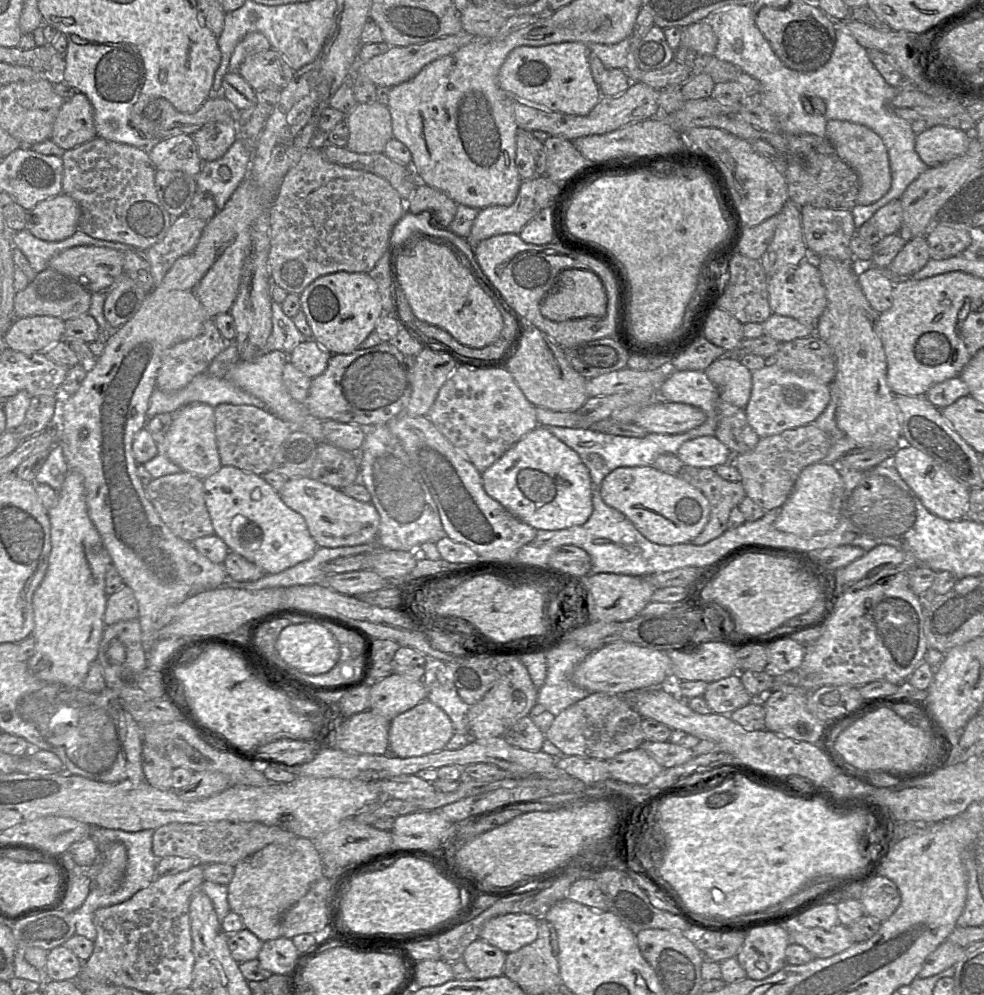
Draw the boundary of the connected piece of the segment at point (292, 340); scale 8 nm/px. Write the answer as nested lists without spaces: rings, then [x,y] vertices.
[[[272,302],[272,331],[261,356],[271,351],[280,350],[288,355],[301,342],[308,340],[296,327],[293,320],[286,316],[277,302]]]

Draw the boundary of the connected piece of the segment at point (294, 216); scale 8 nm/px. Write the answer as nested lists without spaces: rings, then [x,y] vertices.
[[[309,147],[299,162],[283,178],[277,196],[270,209],[270,251],[268,266],[272,282],[288,293],[294,293],[300,296],[303,290],[320,276],[338,271],[369,273],[390,248],[392,230],[406,211],[408,211],[406,202],[384,178],[370,172],[332,163],[325,158],[321,149]]]

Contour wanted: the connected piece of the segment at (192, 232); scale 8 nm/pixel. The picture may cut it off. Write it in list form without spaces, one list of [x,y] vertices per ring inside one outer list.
[[[185,214],[173,218],[163,240],[145,251],[151,265],[154,287],[162,282],[179,257],[195,249],[206,224],[206,220],[191,218]]]

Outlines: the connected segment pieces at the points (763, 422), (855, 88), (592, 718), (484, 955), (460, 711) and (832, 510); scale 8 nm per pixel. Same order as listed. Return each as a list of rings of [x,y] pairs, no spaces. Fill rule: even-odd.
[[[773,363],[752,372],[752,389],[744,407],[747,422],[760,438],[811,424],[826,409],[830,387],[808,374],[785,371]]]
[[[735,5],[710,14],[705,21],[710,24],[718,43],[714,56],[738,66],[757,79],[760,84],[759,102],[768,108],[779,123],[779,132],[785,135],[826,135],[829,120],[858,123],[878,134],[888,152],[891,187],[878,201],[870,205],[856,204],[851,213],[856,229],[871,219],[874,213],[894,199],[899,199],[905,189],[929,167],[915,150],[916,135],[911,122],[889,110],[889,102],[897,89],[889,85],[868,56],[868,50],[853,35],[837,24],[836,41],[830,60],[814,72],[799,72],[787,67],[775,54],[770,43],[755,24],[751,5]],[[741,39],[741,51],[733,49],[733,41]]]
[[[594,692],[555,716],[544,735],[545,739],[559,748],[564,756],[607,761],[621,752],[636,749],[645,742],[641,728],[642,719],[623,695]]]
[[[481,938],[464,951],[462,961],[473,973],[473,979],[487,979],[503,975],[507,953]]]
[[[427,657],[423,685],[426,699],[440,707],[450,718],[454,733],[469,735],[469,706],[459,696],[454,675],[445,661]]]
[[[818,462],[808,465],[800,472],[792,492],[777,511],[774,527],[801,538],[828,532],[839,522],[843,496],[844,482],[837,464]]]

